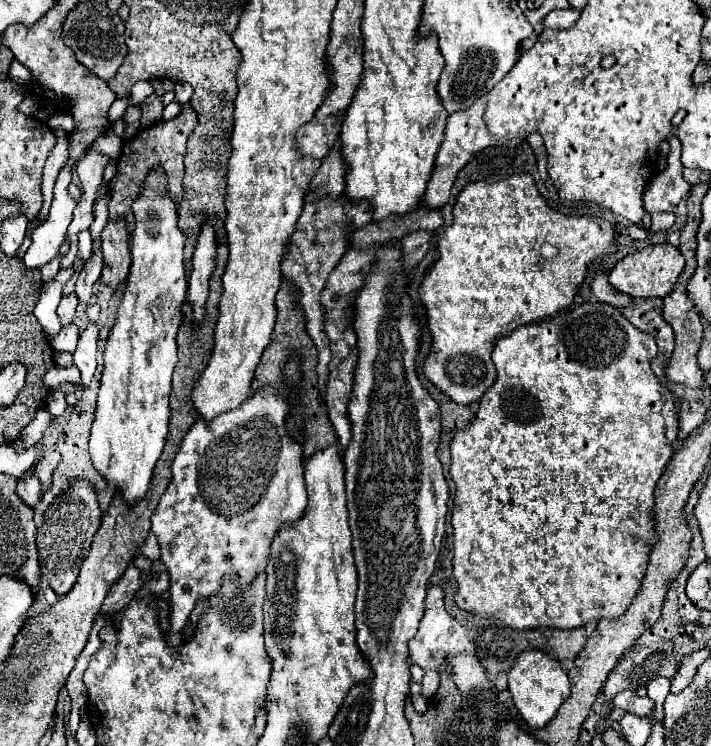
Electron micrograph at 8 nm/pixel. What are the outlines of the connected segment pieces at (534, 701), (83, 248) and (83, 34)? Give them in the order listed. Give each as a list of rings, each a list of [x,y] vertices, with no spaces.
[[[540,650],[522,652],[518,658],[520,660],[514,662],[514,668],[508,674],[508,690],[526,726],[538,730],[538,728],[544,728],[554,718],[560,704],[570,696],[568,674],[560,666],[560,662],[552,660],[546,652],[540,652]]]
[[[82,230],[78,234],[78,248],[80,248],[80,258],[86,262],[92,254],[92,236],[90,236],[90,230]]]
[[[84,2],[84,4],[76,4],[70,16],[64,18],[64,24],[62,24],[64,44],[74,52],[76,60],[82,66],[86,66],[90,72],[94,72],[102,80],[110,80],[116,74],[116,68],[122,64],[128,52],[126,42],[124,42],[124,22],[122,20],[126,20],[129,12],[130,9],[126,4],[119,8],[118,14],[112,14],[110,8],[102,2]]]

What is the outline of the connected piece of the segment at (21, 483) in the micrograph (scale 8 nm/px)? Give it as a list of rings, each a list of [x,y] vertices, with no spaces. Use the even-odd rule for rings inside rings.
[[[24,474],[18,480],[16,486],[16,494],[24,500],[24,504],[28,504],[30,508],[34,508],[40,502],[40,494],[42,494],[42,484],[34,474]]]

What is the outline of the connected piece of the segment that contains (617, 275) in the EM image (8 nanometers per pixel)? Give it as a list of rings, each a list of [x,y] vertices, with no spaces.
[[[652,244],[620,260],[610,272],[608,280],[618,292],[624,292],[632,298],[654,298],[654,296],[664,298],[668,292],[672,292],[682,268],[684,268],[684,256],[680,254],[678,248],[674,248],[672,244]]]

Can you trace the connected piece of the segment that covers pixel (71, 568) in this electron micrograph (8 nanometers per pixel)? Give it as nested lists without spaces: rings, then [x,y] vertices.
[[[72,480],[70,486],[60,496],[56,496],[44,512],[44,524],[36,532],[40,572],[58,596],[66,594],[76,584],[80,564],[90,550],[96,530],[100,528],[100,516],[102,512],[98,506],[96,490],[88,480]]]

